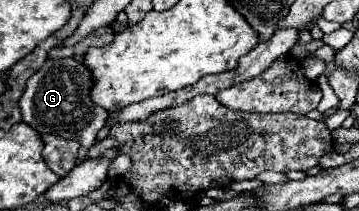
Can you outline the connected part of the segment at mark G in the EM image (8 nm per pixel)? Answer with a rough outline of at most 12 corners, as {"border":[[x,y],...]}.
{"border":[[47,59],[27,81],[21,117],[77,139],[79,161],[105,125],[81,61]]}

